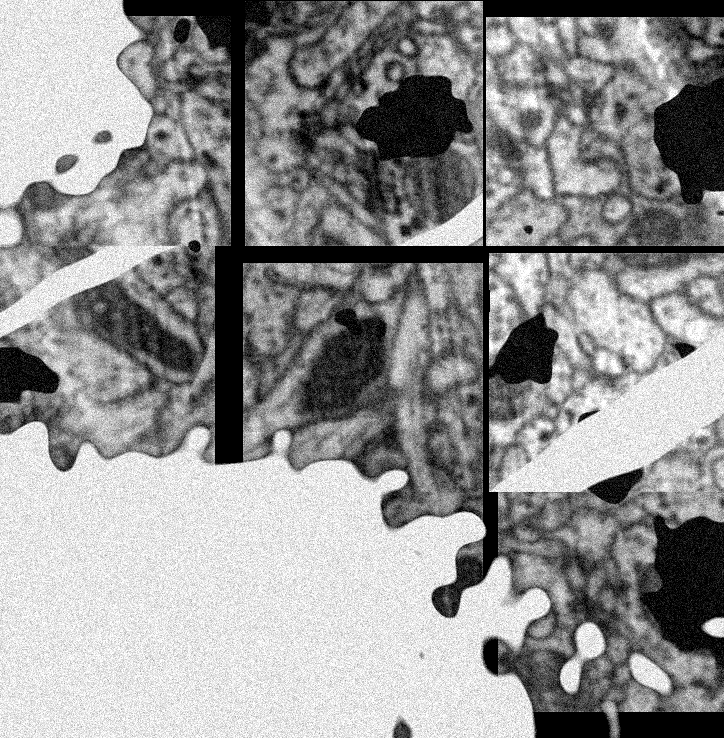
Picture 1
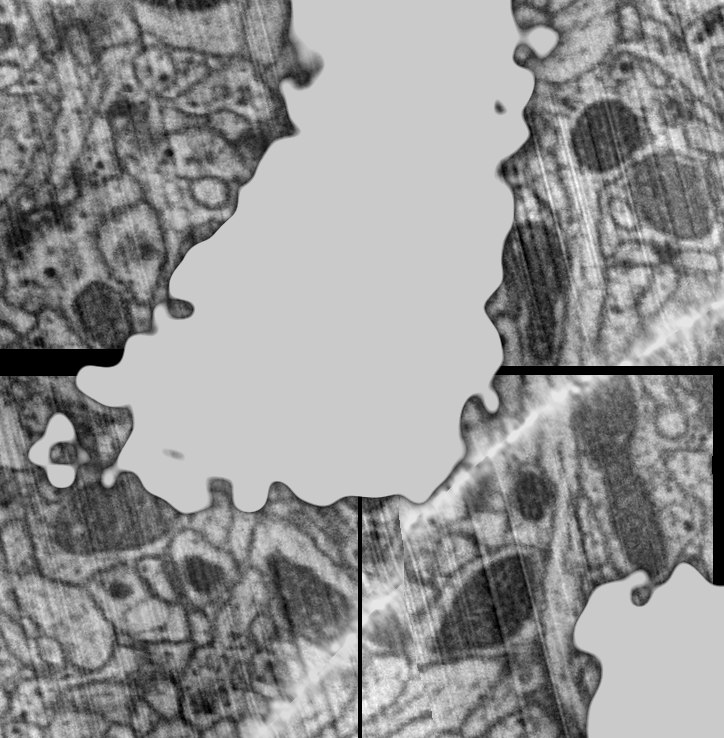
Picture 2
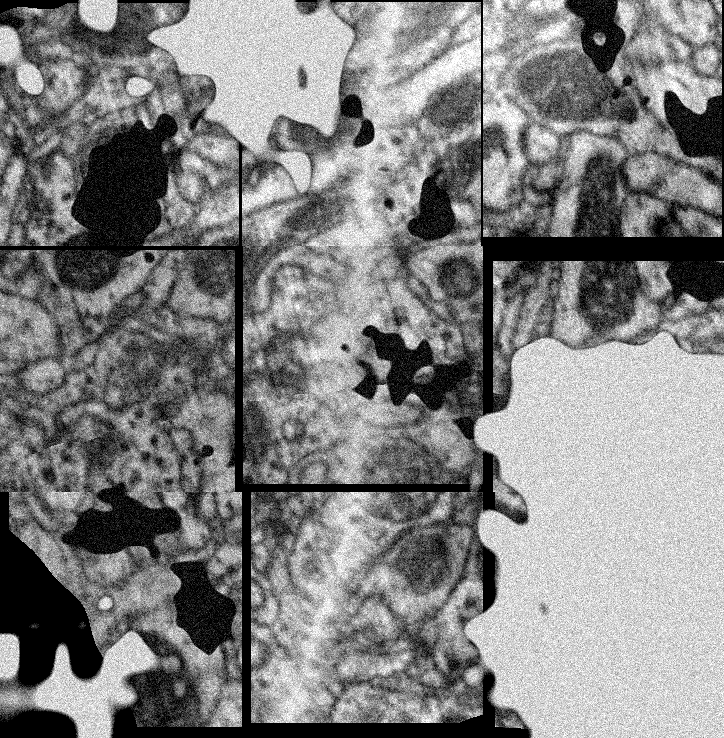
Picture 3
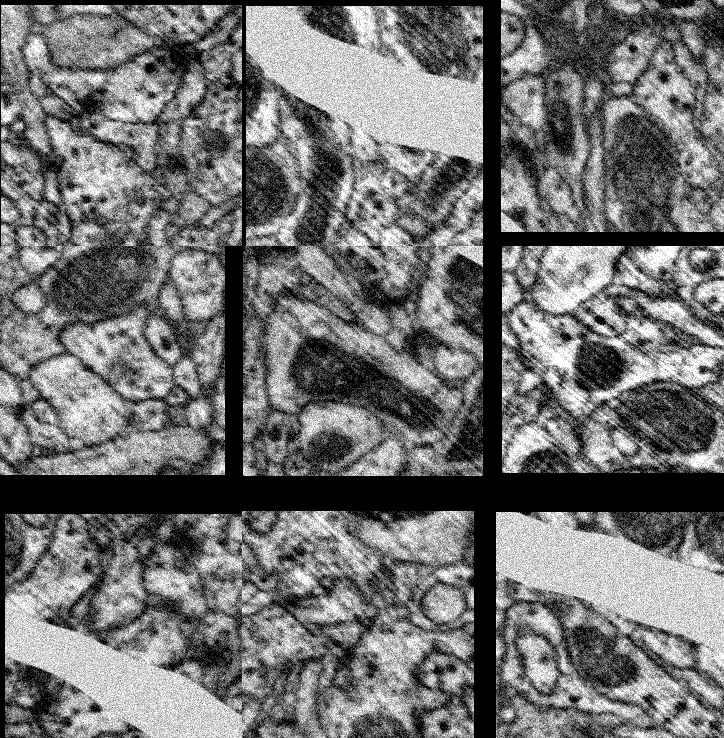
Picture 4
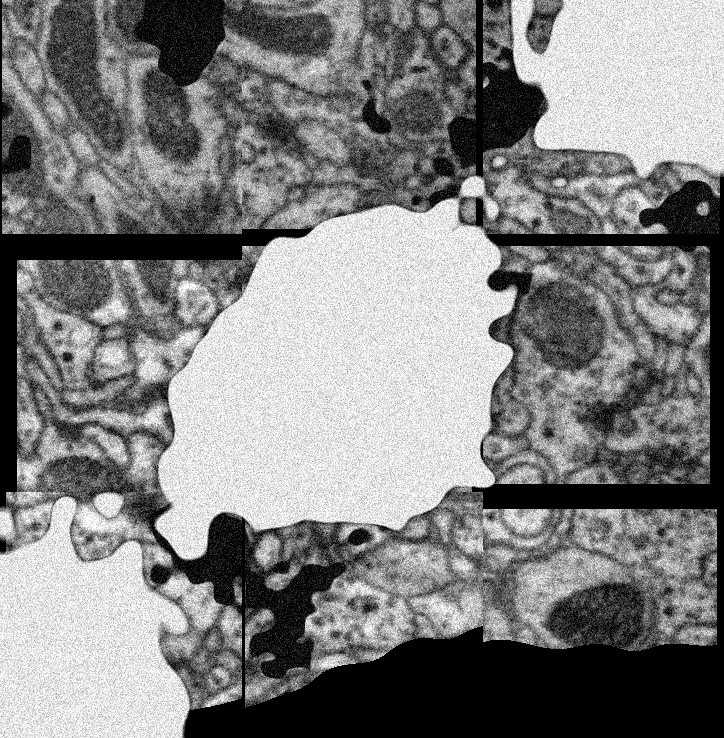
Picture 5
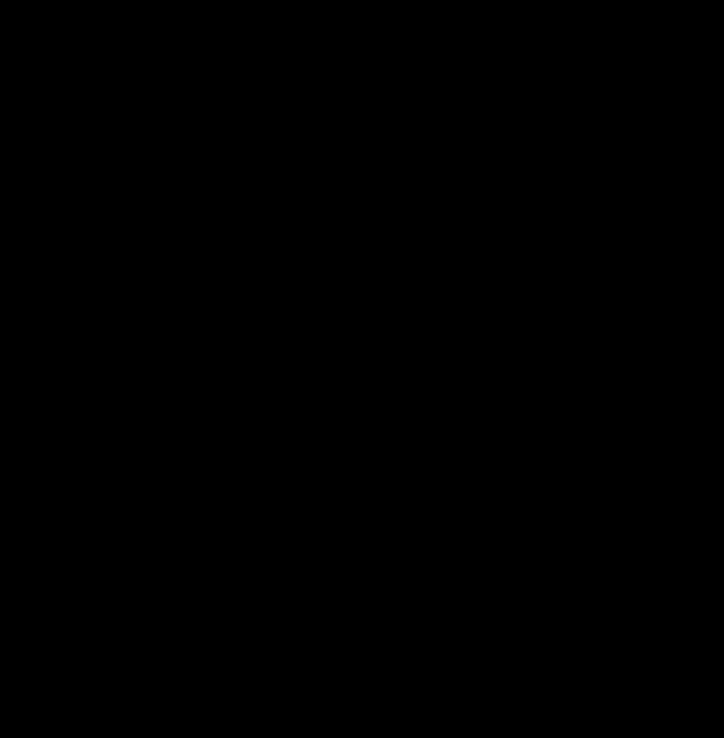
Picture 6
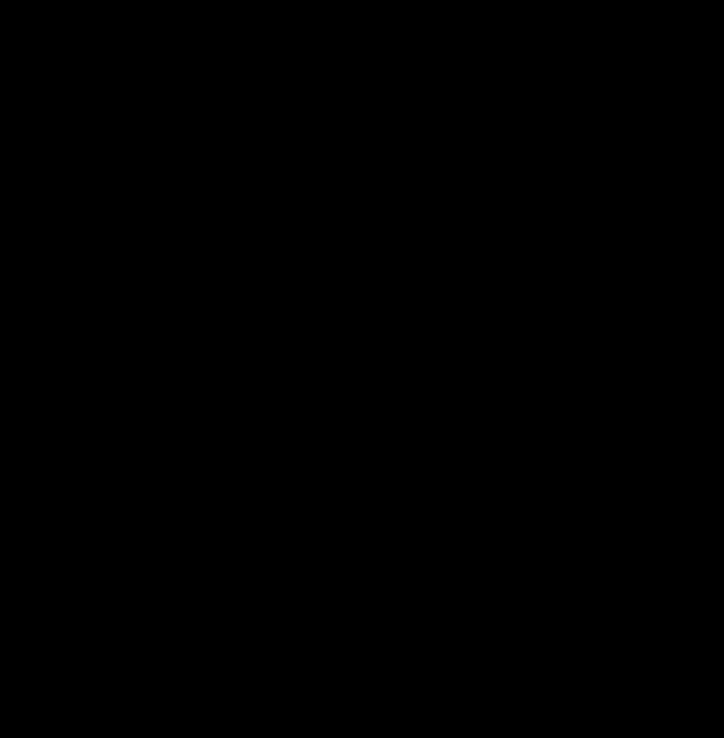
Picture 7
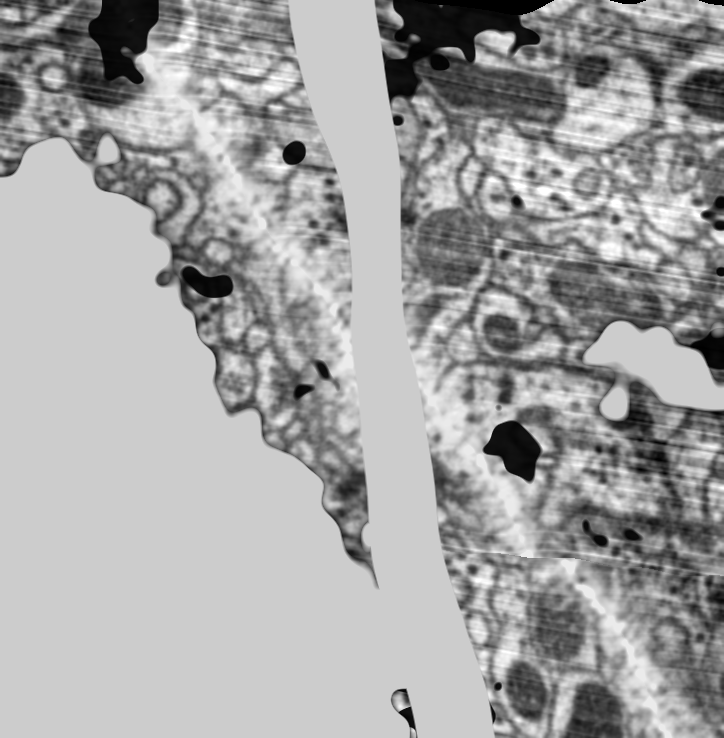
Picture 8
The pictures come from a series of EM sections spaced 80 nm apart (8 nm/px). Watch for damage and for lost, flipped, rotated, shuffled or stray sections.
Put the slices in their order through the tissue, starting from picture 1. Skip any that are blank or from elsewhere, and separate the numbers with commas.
1, 2, 3, 4, 5, 8

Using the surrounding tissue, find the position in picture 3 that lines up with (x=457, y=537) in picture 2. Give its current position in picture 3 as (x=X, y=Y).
(x=518, y=144)

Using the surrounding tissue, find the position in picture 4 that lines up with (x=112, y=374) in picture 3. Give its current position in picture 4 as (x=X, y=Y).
(x=226, y=125)

